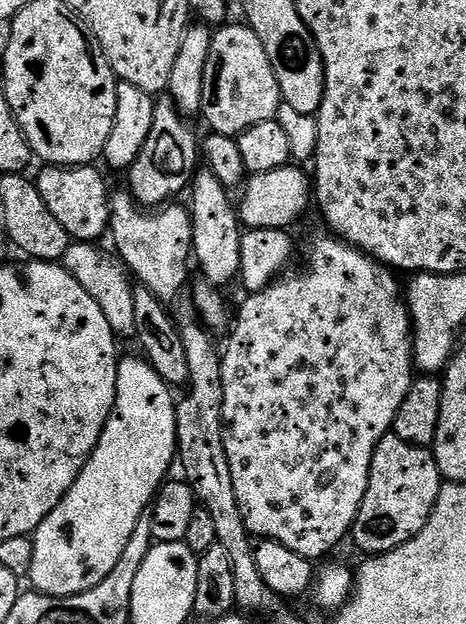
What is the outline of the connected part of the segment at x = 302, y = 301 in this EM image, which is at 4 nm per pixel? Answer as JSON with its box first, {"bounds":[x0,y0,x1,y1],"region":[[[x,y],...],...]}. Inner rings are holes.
{"bounds":[220,234,414,562],"region":[[[331,234],[323,235],[309,242],[301,272],[293,276],[285,275],[269,288],[247,297],[249,300],[241,306],[240,313],[237,316],[235,313],[234,323],[226,336],[228,345],[223,345],[220,362],[226,462],[230,462],[234,494],[240,503],[248,531],[256,538],[282,542],[282,546],[294,550],[294,554],[302,554],[313,562],[323,561],[323,556],[334,551],[351,533],[352,524],[366,494],[374,450],[380,439],[392,432],[398,406],[402,406],[402,398],[406,398],[414,379],[412,317],[408,314],[408,305],[402,295],[402,284],[396,281],[397,273],[343,240]]]}

